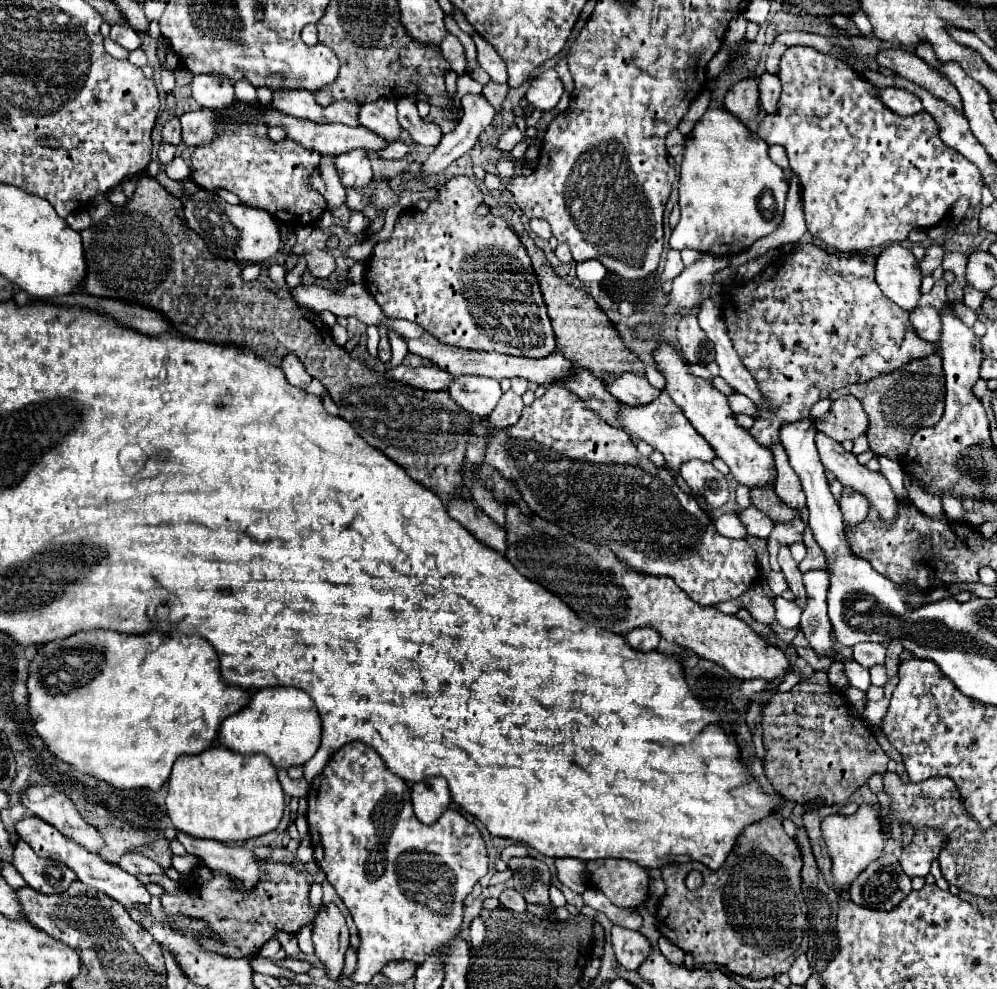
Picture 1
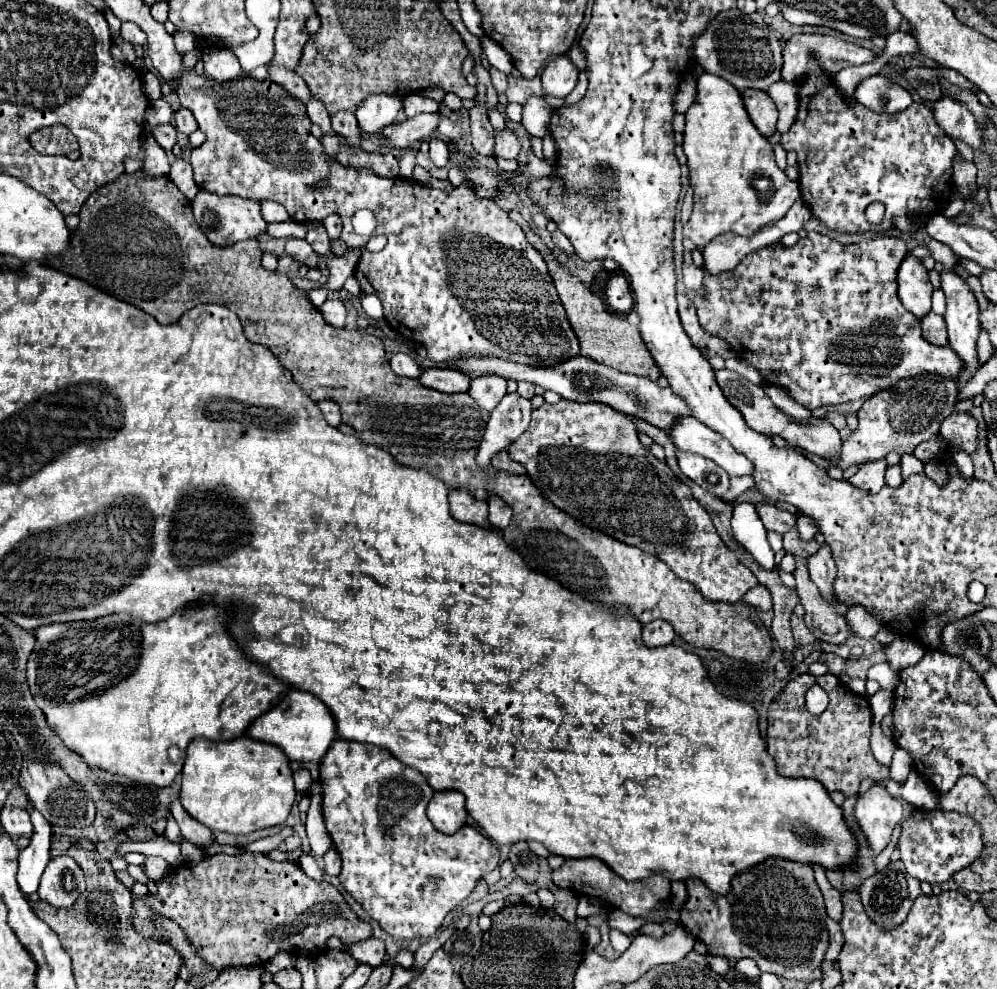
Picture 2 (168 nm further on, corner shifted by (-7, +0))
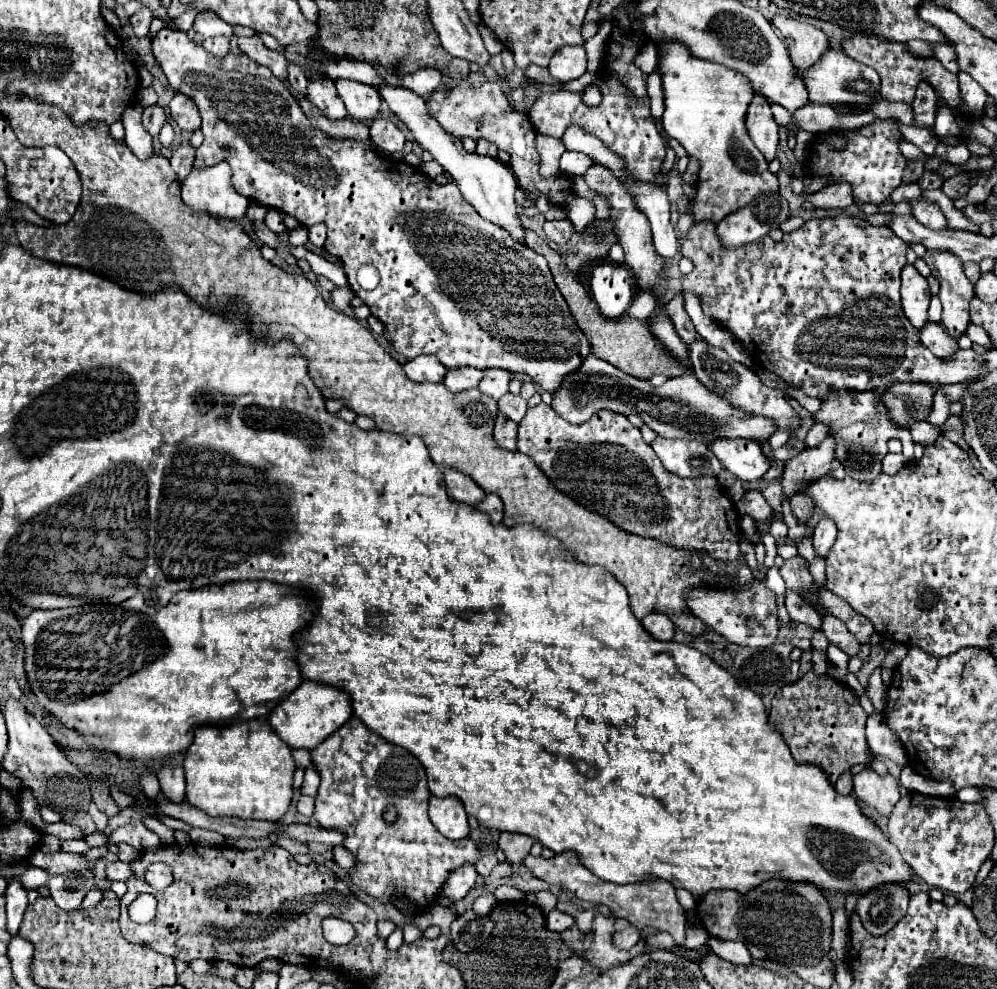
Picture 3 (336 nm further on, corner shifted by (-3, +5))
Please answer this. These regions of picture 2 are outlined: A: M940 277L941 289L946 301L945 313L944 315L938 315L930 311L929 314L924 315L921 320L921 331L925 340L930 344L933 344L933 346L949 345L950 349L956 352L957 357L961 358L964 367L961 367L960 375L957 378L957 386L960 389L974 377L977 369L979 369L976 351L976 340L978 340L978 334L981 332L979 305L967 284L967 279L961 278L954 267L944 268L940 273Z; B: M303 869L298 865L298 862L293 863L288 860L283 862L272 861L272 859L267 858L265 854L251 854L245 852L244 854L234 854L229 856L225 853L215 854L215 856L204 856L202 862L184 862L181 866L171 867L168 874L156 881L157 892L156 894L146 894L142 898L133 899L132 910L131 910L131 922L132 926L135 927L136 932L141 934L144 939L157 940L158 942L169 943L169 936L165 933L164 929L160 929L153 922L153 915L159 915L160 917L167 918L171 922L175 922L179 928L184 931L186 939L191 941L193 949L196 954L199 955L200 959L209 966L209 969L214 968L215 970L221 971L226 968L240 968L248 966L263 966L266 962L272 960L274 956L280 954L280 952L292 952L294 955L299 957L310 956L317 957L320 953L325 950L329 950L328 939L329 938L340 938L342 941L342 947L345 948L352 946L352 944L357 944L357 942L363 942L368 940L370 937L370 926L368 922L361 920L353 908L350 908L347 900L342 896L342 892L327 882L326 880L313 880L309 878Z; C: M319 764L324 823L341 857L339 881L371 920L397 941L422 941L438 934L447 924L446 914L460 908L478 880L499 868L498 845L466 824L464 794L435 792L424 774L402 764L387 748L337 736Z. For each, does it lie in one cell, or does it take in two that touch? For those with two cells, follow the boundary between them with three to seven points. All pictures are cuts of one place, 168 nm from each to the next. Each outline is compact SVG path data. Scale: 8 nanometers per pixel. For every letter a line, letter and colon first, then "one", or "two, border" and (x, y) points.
A: two, border (943, 315), (946, 330), (949, 344)
B: one
C: two, border (435, 792), (426, 806), (429, 821), (446, 834), (454, 833), (466, 825)

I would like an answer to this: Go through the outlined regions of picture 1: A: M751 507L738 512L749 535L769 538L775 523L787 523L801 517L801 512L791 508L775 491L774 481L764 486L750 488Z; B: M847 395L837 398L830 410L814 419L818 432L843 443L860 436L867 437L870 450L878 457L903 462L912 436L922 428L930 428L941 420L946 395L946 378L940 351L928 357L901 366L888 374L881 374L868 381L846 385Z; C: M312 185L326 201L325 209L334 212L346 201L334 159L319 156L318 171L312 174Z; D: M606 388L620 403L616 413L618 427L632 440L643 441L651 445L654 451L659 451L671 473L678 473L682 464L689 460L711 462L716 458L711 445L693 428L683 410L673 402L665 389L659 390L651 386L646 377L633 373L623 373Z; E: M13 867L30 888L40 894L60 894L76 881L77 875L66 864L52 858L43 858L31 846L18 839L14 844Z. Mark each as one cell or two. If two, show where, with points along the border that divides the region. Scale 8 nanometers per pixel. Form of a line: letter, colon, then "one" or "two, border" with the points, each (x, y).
A: two, border (751, 505), (760, 509), (774, 523)
B: two, border (848, 394), (852, 394), (860, 402), (866, 414), (868, 424), (864, 431), (865, 433)
C: one
D: two, border (662, 390), (651, 401), (642, 405), (635, 406), (620, 403)
E: one

